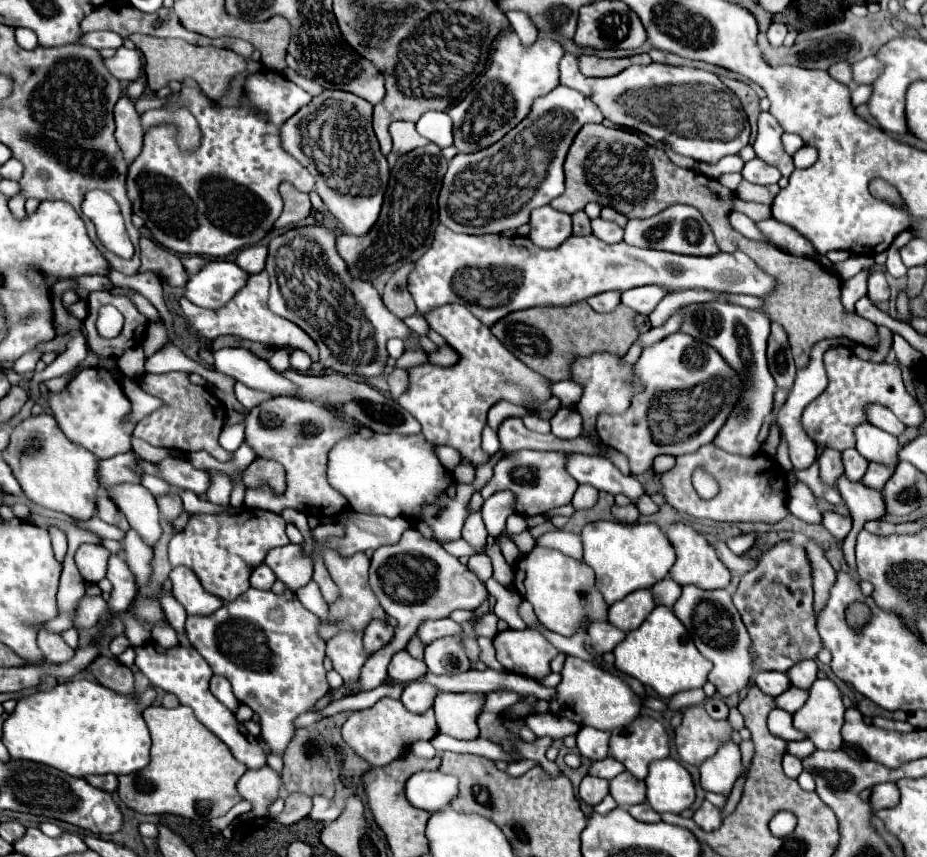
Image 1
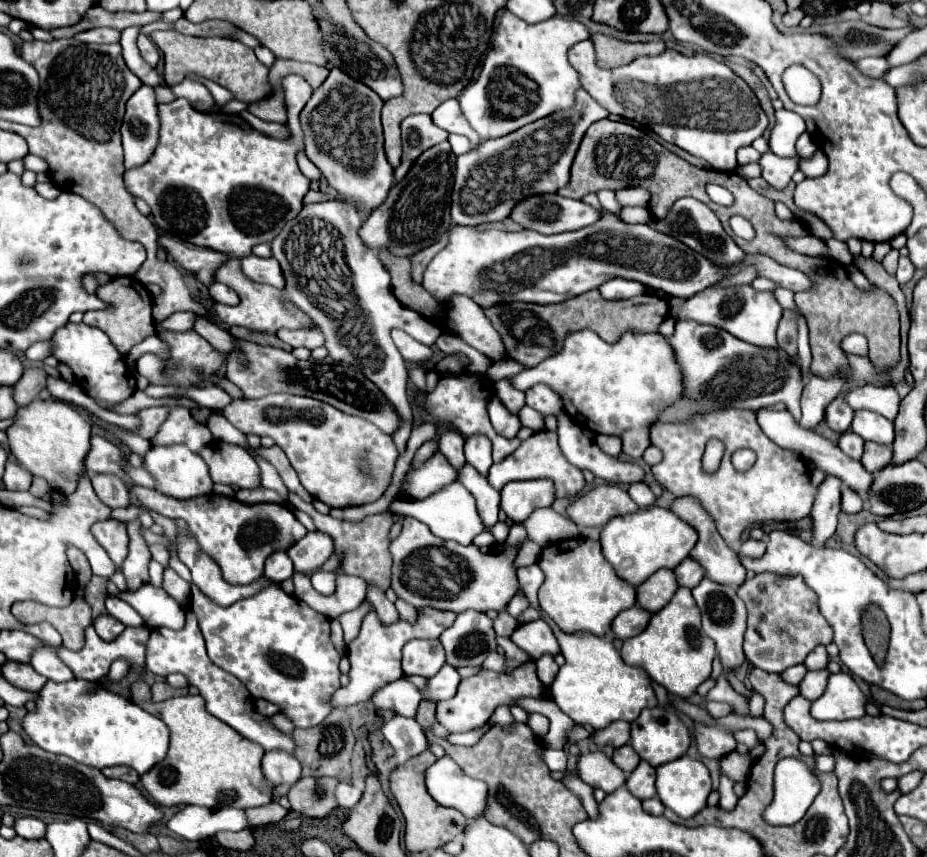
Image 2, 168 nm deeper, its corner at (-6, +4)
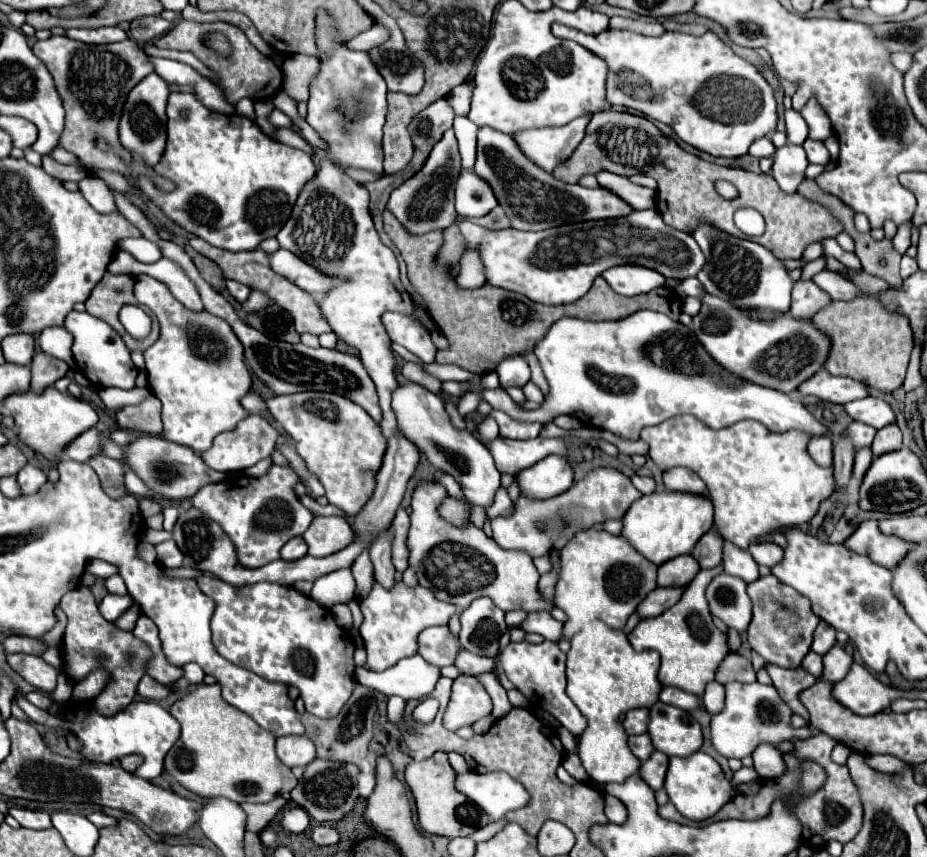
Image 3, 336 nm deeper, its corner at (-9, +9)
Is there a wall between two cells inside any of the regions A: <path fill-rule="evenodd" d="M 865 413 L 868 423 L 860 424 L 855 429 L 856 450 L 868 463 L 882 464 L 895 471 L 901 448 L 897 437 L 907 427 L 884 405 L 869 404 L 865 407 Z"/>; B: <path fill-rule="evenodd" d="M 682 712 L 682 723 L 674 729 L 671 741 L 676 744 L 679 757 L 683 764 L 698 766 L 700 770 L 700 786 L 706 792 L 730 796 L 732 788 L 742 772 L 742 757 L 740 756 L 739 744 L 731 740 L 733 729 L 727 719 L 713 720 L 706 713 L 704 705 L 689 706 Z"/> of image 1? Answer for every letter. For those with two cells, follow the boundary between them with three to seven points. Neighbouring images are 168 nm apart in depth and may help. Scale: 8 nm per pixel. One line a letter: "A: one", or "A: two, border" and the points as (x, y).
A: two, border (868, 423), (872, 423), (896, 437)
B: two, border (730, 739), (726, 739), (713, 754), (698, 766)

